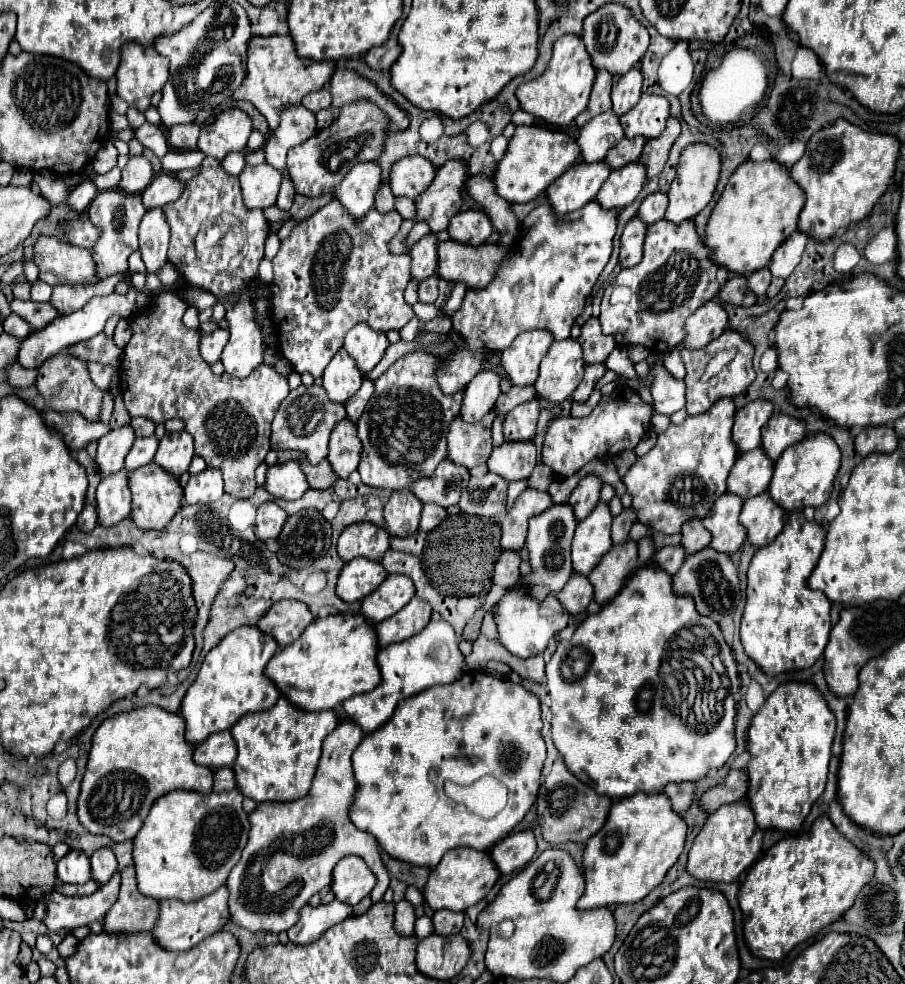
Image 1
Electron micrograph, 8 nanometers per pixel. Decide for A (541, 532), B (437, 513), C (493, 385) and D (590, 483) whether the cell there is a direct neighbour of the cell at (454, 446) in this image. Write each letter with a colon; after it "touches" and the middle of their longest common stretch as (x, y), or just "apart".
A: apart
B: apart
C: touches (474, 421)
D: apart

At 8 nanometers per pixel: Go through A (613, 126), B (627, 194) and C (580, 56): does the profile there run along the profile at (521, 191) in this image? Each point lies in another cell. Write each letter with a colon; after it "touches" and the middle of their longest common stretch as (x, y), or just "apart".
A: touches (579, 148)
B: apart
C: touches (555, 127)

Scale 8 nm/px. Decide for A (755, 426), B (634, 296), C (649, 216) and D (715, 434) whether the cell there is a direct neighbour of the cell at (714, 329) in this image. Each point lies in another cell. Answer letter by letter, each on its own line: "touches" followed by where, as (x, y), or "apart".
A: apart
B: touches (691, 314)
C: apart
D: apart

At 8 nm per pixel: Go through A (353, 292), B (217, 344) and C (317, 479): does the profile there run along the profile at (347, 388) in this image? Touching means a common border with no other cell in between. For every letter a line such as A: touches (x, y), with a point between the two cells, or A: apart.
A: touches (331, 359)
B: apart
C: apart

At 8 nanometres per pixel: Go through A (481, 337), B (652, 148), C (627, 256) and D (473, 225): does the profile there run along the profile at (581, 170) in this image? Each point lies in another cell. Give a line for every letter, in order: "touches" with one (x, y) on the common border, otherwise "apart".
A: touches (570, 211)
B: apart
C: apart
D: apart

